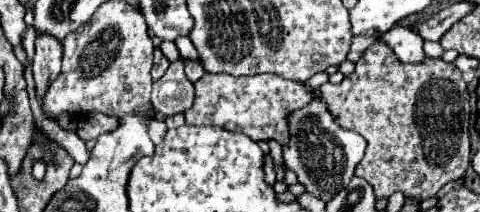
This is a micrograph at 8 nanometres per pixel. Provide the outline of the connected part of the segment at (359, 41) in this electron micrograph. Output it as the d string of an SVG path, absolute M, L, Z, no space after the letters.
M353 36L352 45L350 45L350 51L348 51L348 59L350 61L358 61L362 57L362 53L372 45L375 38L366 37L366 36Z

